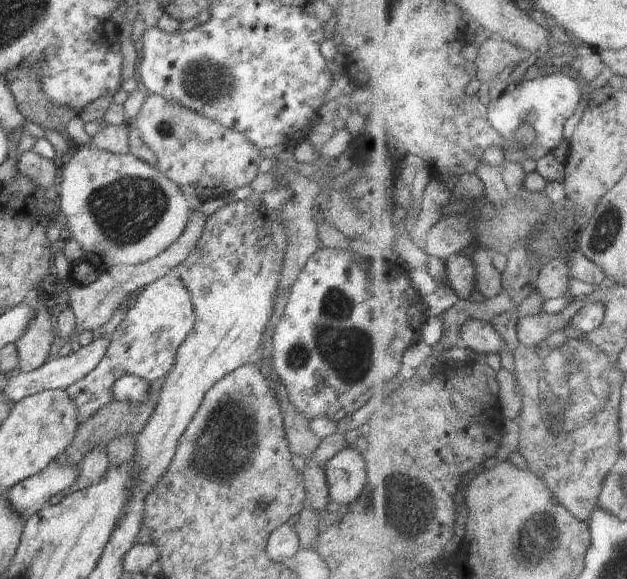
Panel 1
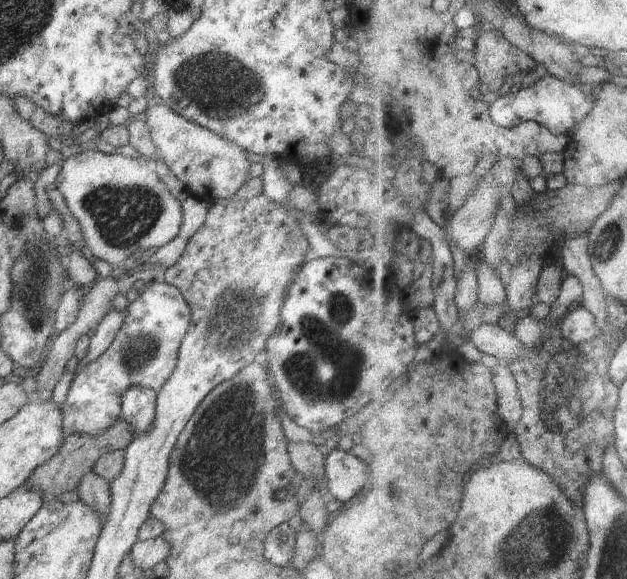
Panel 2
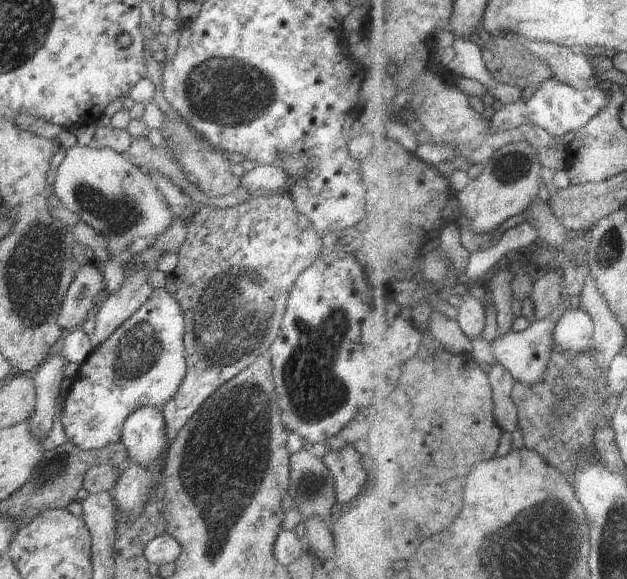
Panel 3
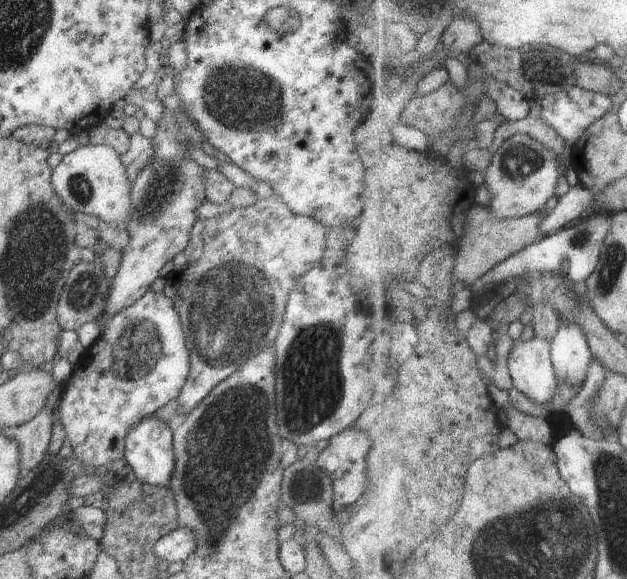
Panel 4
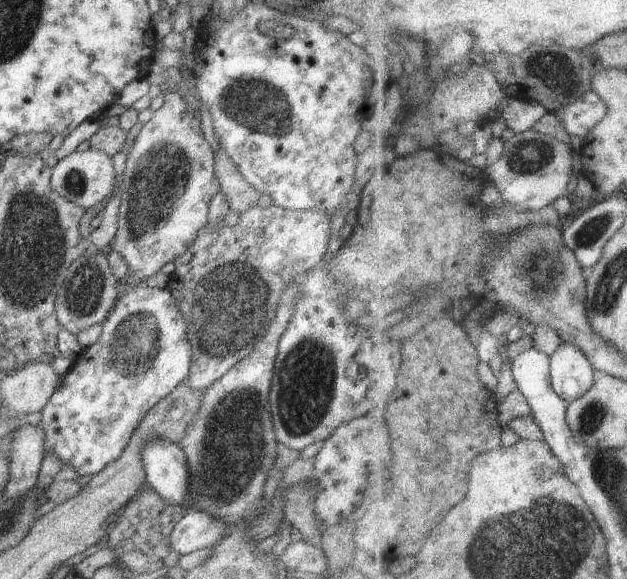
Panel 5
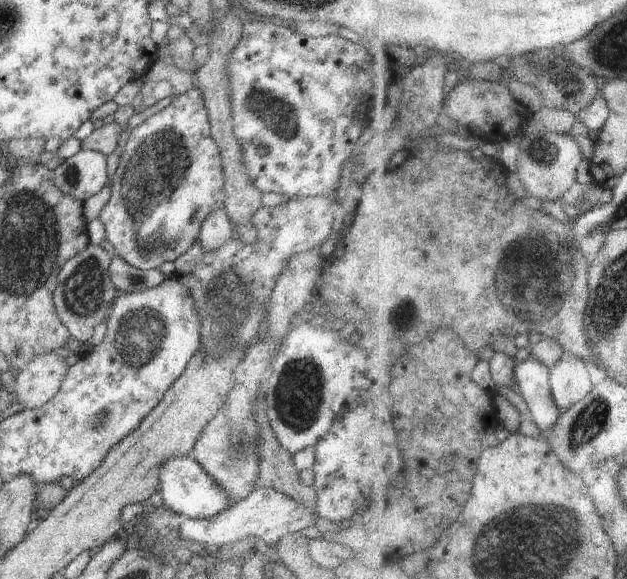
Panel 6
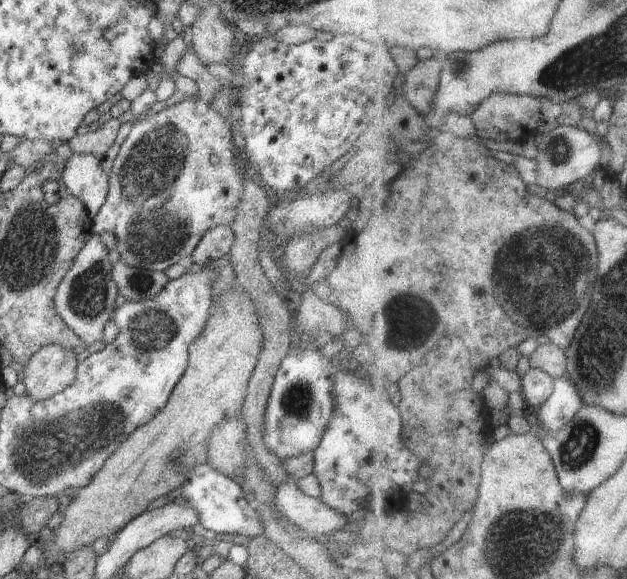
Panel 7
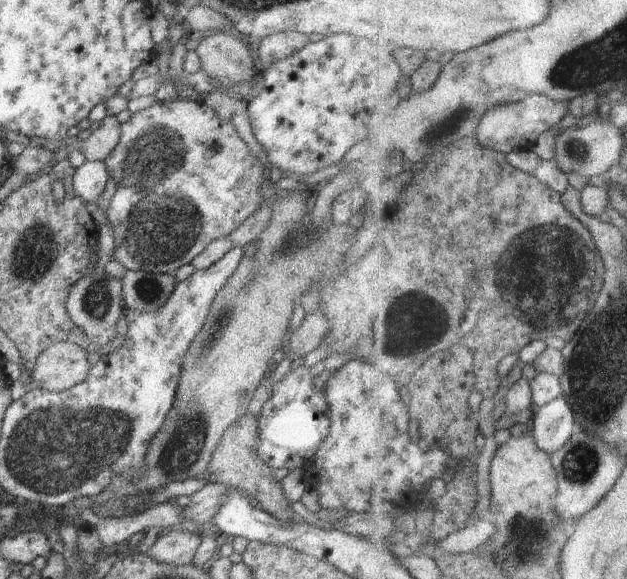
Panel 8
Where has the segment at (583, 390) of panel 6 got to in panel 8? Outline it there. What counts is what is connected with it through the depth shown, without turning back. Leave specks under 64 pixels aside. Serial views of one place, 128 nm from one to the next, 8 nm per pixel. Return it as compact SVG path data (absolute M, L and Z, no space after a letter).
M564 396L556 398L554 402L546 404L544 408L539 407L530 424L532 427L532 433L539 442L539 445L550 454L562 450L562 448L564 448L564 446L574 438L574 433L578 432L578 426L576 426L576 415L572 412L572 408L570 408L570 404L566 402Z

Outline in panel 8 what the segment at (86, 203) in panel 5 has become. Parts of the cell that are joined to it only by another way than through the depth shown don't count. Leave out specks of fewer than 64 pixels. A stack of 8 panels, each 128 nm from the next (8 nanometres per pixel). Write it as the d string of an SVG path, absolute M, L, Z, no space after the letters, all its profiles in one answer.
M85 161L82 166L75 168L72 186L83 201L96 204L108 184L108 178L103 161Z

